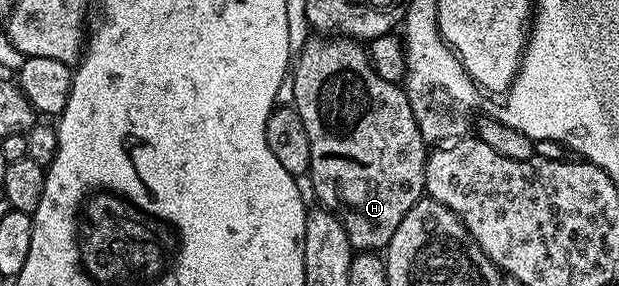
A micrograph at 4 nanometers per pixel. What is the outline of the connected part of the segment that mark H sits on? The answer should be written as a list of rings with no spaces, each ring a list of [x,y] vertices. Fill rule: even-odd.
[[[311,37],[303,48],[298,48],[297,58],[293,63],[293,74],[289,79],[289,91],[291,87],[291,95],[295,112],[301,117],[301,122],[305,124],[305,133],[309,133],[309,157],[311,158],[311,169],[309,172],[309,180],[311,179],[311,187],[315,190],[315,195],[319,198],[318,206],[324,211],[331,211],[343,223],[345,233],[349,237],[352,248],[356,252],[382,252],[393,237],[393,233],[397,233],[397,225],[401,225],[401,221],[405,221],[405,213],[409,213],[409,209],[413,209],[413,205],[417,205],[419,199],[425,195],[425,165],[427,164],[427,156],[429,154],[429,144],[423,138],[421,129],[417,125],[417,117],[413,117],[413,109],[409,105],[409,97],[404,88],[397,83],[385,81],[377,73],[377,69],[371,63],[368,55],[368,48],[364,46],[358,39],[348,39],[346,37]]]

